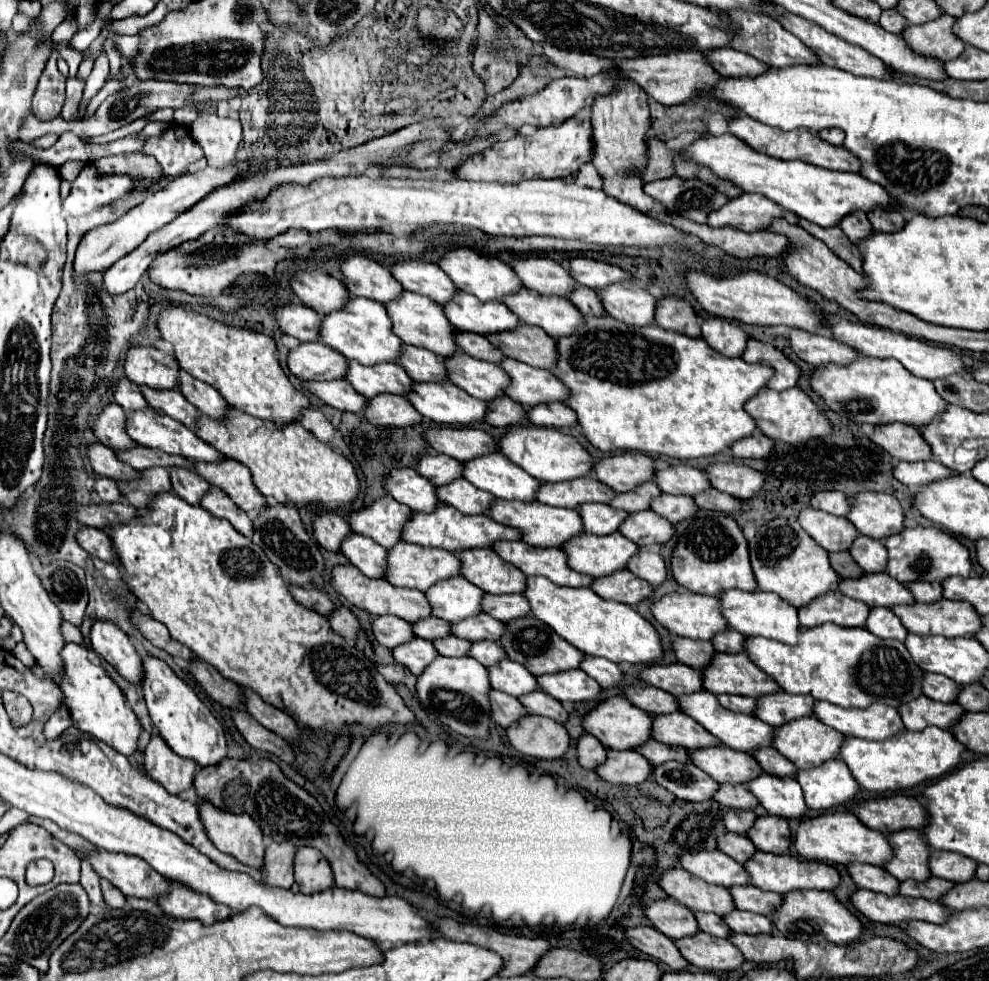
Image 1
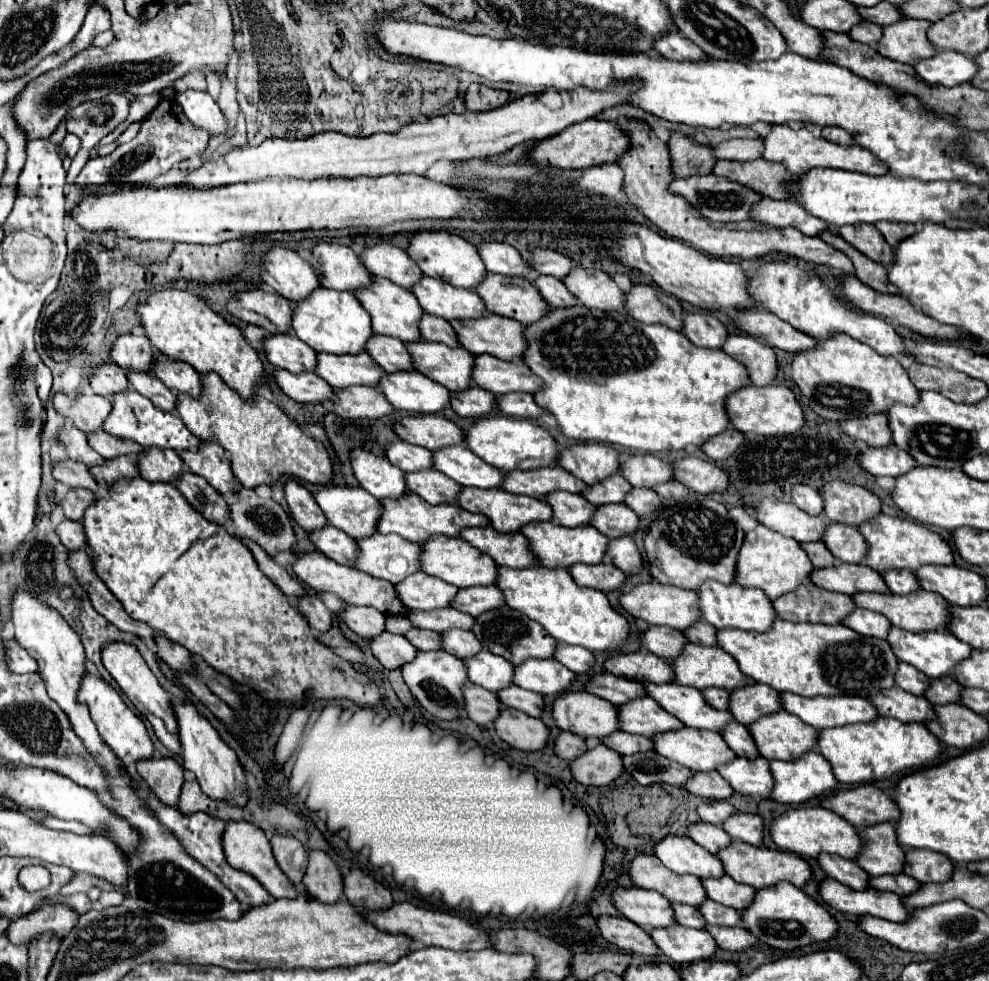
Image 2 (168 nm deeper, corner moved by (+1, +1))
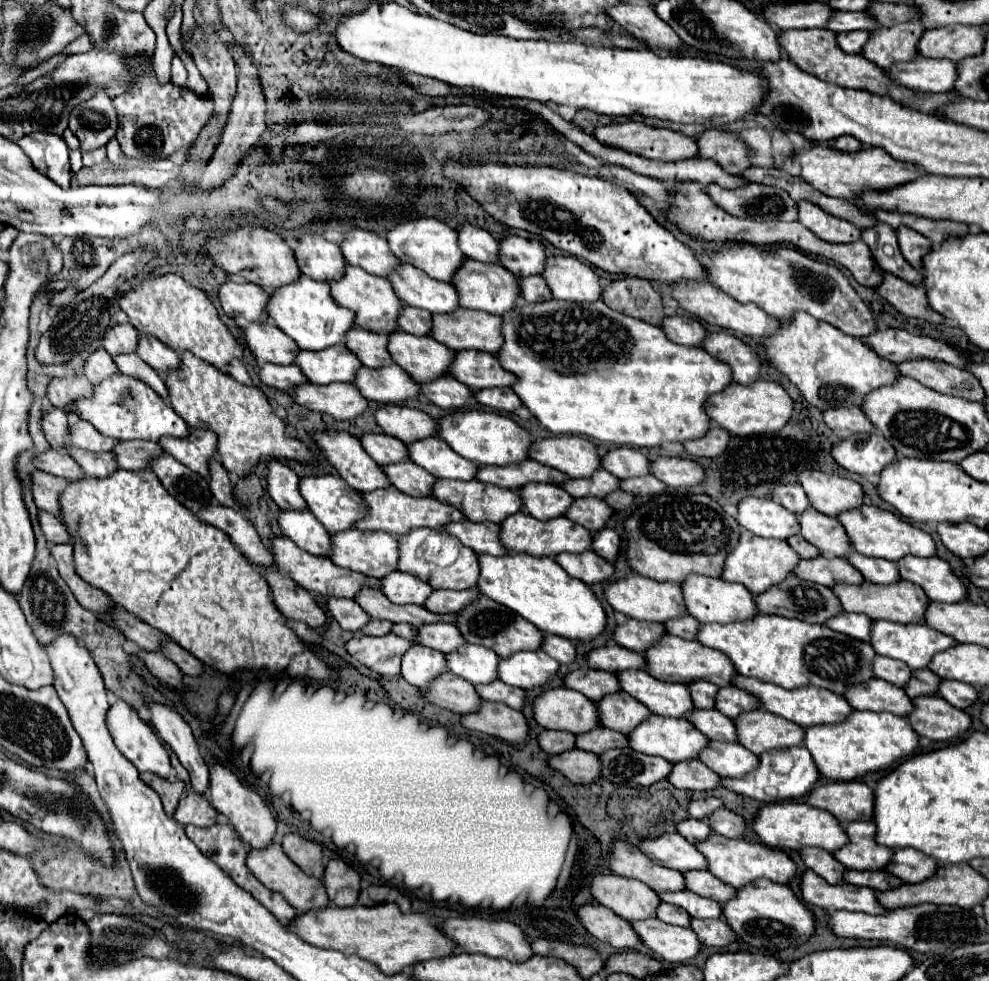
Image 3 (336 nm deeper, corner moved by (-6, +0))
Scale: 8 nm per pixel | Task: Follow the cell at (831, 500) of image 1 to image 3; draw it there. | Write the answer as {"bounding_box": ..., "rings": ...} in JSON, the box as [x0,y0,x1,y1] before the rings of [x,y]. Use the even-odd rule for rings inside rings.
{"bounding_box":[770,485,810,513],"rings":[[[780,485],[770,491],[770,497],[778,501],[782,507],[786,507],[792,513],[802,513],[804,509],[810,507],[808,497],[804,495],[800,485]]]}

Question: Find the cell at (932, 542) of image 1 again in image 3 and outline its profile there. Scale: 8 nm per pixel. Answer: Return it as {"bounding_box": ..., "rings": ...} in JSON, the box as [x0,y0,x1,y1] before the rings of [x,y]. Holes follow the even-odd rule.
{"bounding_box":[838,505,936,561],"rings":[[[860,505],[860,509],[850,509],[838,515],[854,551],[866,557],[882,557],[888,561],[898,561],[904,555],[918,555],[918,557],[932,557],[936,555],[936,545],[926,531],[910,525],[908,521],[896,517],[894,513],[880,509],[876,505]]]}

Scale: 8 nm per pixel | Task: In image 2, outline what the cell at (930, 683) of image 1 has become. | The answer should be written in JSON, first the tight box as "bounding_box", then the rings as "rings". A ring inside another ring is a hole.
{"bounding_box":[895,662,931,694],"rings":[[[905,662],[899,664],[895,678],[897,678],[897,686],[911,694],[925,694],[925,690],[931,686],[931,678],[927,678],[915,666],[909,666]]]}

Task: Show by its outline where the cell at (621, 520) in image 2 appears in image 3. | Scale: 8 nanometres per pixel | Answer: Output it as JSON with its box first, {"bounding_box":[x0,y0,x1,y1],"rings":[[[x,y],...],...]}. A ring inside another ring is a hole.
{"bounding_box":[566,499,612,533],"rings":[[[574,499],[566,517],[596,533],[606,527],[612,517],[612,509],[602,499]]]}

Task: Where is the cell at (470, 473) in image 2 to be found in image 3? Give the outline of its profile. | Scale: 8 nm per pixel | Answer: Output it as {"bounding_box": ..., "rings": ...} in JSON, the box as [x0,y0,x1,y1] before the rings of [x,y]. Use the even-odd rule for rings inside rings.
{"bounding_box":[406,437,478,481],"rings":[[[426,437],[418,439],[414,443],[406,445],[408,459],[422,469],[426,469],[430,475],[438,479],[462,479],[470,481],[476,477],[478,465],[460,457],[454,453],[442,439],[438,437]]]}

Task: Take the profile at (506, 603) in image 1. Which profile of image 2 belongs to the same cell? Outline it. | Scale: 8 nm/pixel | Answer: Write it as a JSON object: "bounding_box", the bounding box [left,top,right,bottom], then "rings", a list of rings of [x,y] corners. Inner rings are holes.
{"bounding_box":[453,586,505,616],"rings":[[[473,586],[473,588],[463,588],[457,592],[457,598],[453,600],[453,608],[477,616],[483,614],[485,610],[495,610],[497,606],[505,604],[505,596],[497,586]]]}

